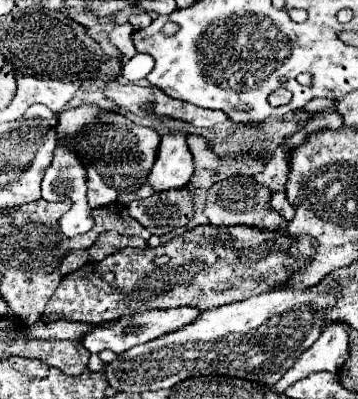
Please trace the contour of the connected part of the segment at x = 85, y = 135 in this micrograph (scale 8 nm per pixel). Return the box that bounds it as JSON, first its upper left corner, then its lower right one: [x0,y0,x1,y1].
[58,105,160,209]

